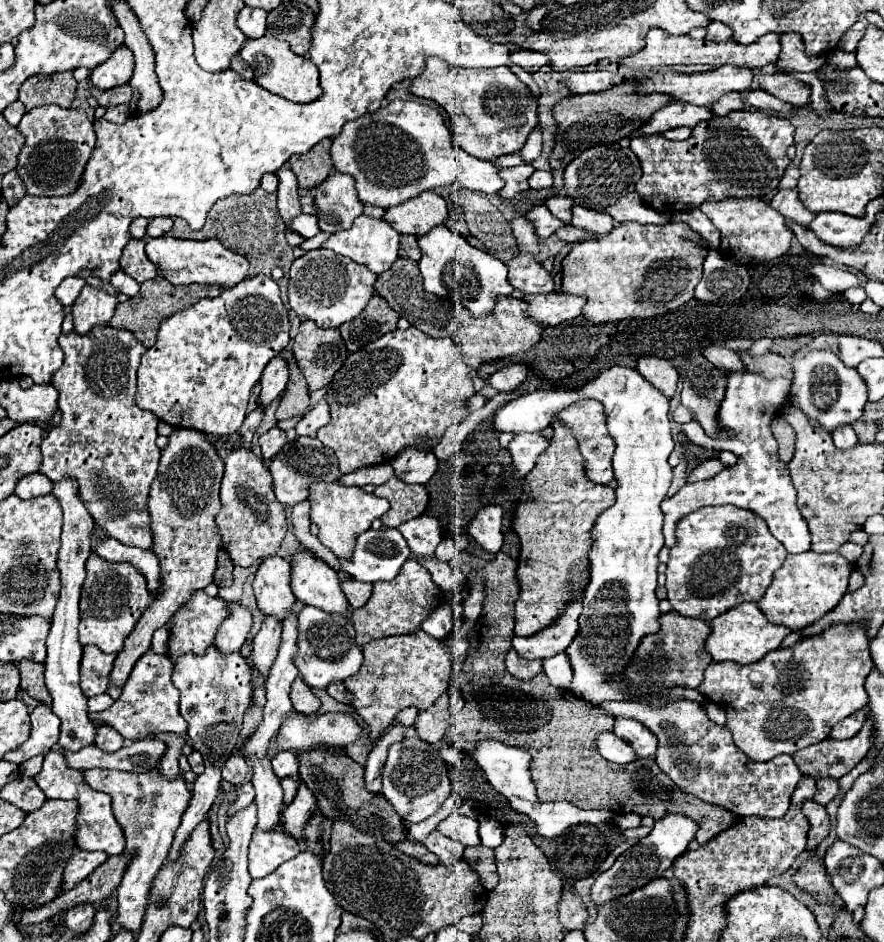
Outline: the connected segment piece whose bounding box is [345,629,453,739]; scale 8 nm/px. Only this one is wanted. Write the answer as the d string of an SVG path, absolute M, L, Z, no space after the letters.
M421 629L411 635L375 639L363 647L363 655L365 659L359 673L349 677L345 687L355 695L353 707L371 727L371 739L381 737L401 709L415 705L425 711L449 687L453 659L449 655L447 643L429 637Z

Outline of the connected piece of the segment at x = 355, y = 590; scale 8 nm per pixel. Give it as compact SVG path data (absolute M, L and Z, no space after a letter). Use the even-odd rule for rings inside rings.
M343 581L343 583L341 583L341 589L343 589L343 593L347 595L349 605L351 605L353 609L363 607L363 605L369 601L371 593L373 593L373 585L361 583L361 581Z

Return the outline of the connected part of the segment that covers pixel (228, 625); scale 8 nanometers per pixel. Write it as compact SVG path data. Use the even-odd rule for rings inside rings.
M229 603L229 609L231 609L231 617L223 621L215 637L215 647L225 655L239 653L251 629L251 613L243 605Z

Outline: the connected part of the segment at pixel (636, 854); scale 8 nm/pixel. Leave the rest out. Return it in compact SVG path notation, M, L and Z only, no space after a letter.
M667 815L659 821L655 821L655 827L651 829L651 833L647 837L643 837L637 845L633 845L625 853L621 853L609 871L599 873L599 877L595 879L595 883L587 895L589 901L593 901L595 907L601 907L605 903L611 903L611 901L647 885L649 881L661 877L663 871L669 869L681 853L685 853L689 841L695 837L697 829L699 829L697 823L685 815Z

